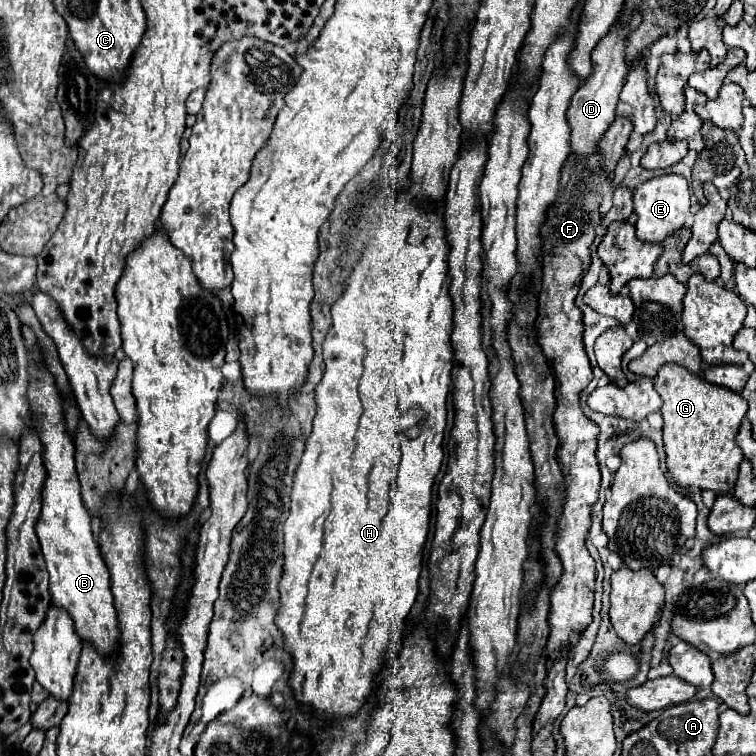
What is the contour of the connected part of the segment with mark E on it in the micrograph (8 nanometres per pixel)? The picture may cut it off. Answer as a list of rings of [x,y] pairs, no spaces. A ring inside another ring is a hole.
[[[661,175],[655,179],[649,179],[645,183],[641,183],[635,189],[633,195],[633,203],[635,203],[635,213],[637,213],[637,237],[641,241],[649,241],[649,243],[663,243],[665,237],[669,237],[671,233],[679,231],[681,227],[685,227],[687,217],[691,215],[689,207],[691,207],[691,193],[689,193],[689,185],[685,181],[685,177],[681,175]]]

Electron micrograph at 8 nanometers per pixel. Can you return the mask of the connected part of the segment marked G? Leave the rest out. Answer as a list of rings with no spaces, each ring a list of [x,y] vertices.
[[[667,363],[665,367],[661,367],[657,377],[653,379],[657,393],[663,399],[663,443],[669,475],[679,487],[709,489],[721,495],[733,491],[737,469],[743,461],[743,451],[737,447],[735,435],[739,431],[741,419],[747,413],[747,401],[739,395],[739,391],[747,383],[747,373],[737,365],[715,365],[705,371],[705,381],[699,375],[677,367],[675,363]]]

